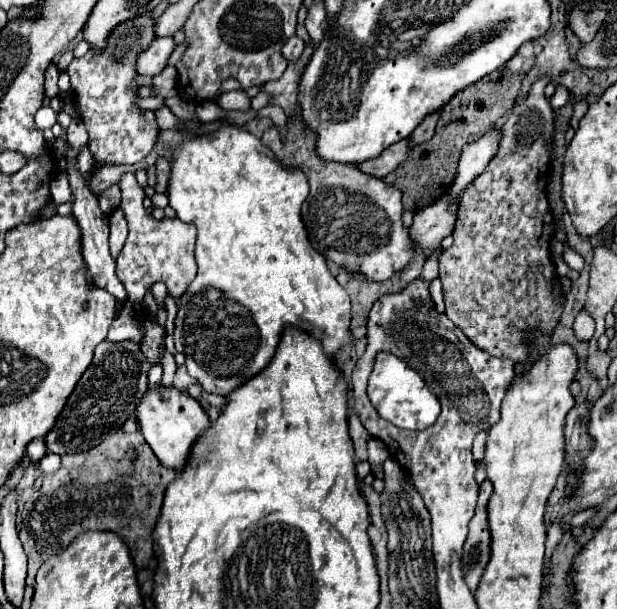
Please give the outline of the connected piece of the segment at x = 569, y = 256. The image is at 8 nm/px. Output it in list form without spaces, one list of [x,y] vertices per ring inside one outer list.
[[[564,246],[564,262],[566,262],[572,270],[582,270],[582,266],[584,266],[582,256],[580,256],[572,246]]]

